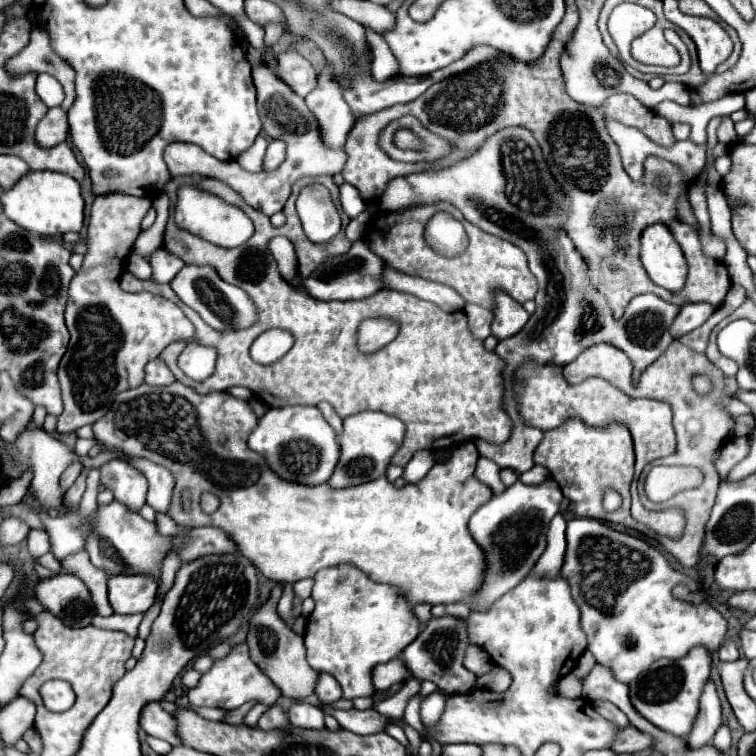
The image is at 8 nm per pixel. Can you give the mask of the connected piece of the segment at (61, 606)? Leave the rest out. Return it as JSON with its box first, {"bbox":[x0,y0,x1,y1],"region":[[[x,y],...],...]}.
{"bbox":[34,574,96,628],"region":[[[56,574],[38,582],[34,594],[48,608],[48,612],[62,618],[66,626],[84,628],[92,624],[92,618],[96,616],[94,602],[90,608],[88,588],[72,574]]]}

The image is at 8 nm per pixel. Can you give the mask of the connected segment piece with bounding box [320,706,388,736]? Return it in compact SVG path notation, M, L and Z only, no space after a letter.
M320 706L324 714L330 714L338 720L340 728L344 730L352 730L354 734L360 734L360 736L366 736L366 734L376 734L376 732L382 732L384 726L388 724L388 720L384 716L380 716L374 708L370 710L336 710L336 708L330 708L330 706Z

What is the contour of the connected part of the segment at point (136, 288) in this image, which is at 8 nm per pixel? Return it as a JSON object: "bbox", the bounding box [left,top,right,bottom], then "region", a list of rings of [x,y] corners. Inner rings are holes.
{"bbox":[120,272,140,292],"region":[[[130,272],[122,274],[120,286],[122,286],[122,290],[126,290],[126,292],[140,292],[140,280],[136,280]]]}

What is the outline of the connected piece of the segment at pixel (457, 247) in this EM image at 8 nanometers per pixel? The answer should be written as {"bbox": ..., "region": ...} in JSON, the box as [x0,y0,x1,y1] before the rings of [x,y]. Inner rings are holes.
{"bbox":[425,211,468,256],"region":[[[443,211],[437,212],[428,222],[425,238],[434,251],[444,256],[458,256],[468,246],[462,224]]]}

